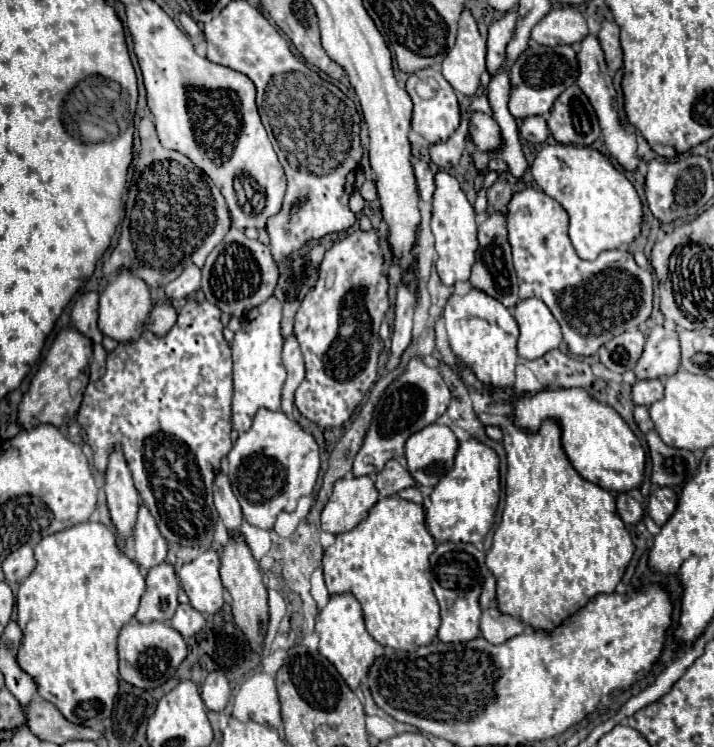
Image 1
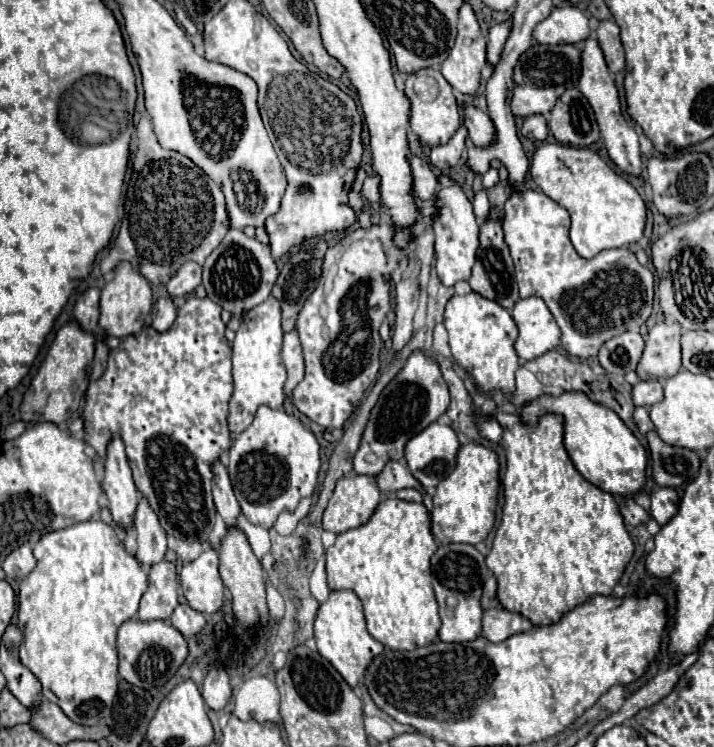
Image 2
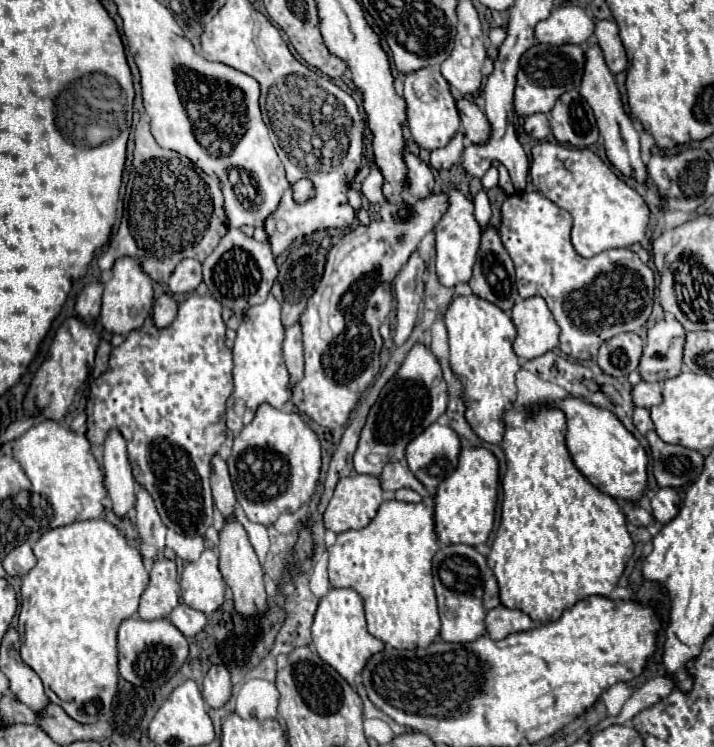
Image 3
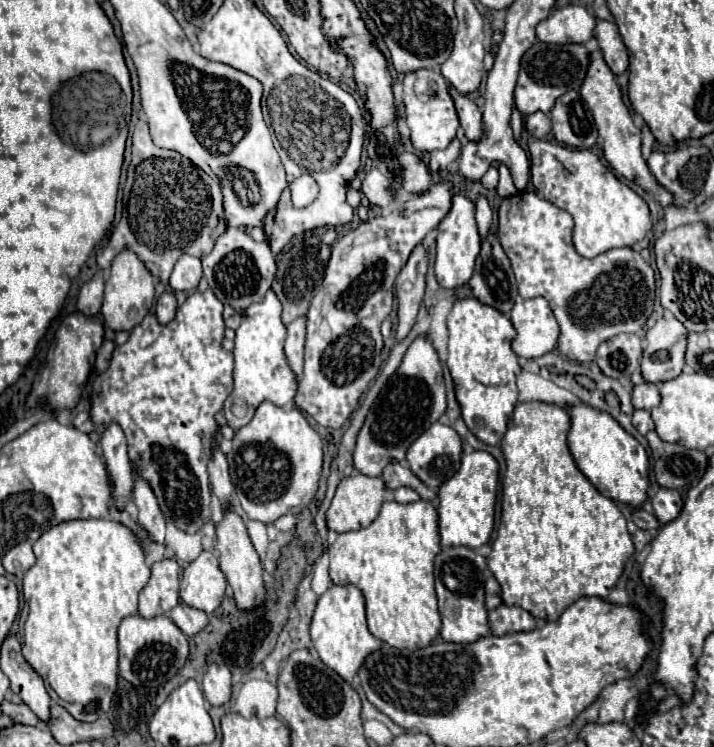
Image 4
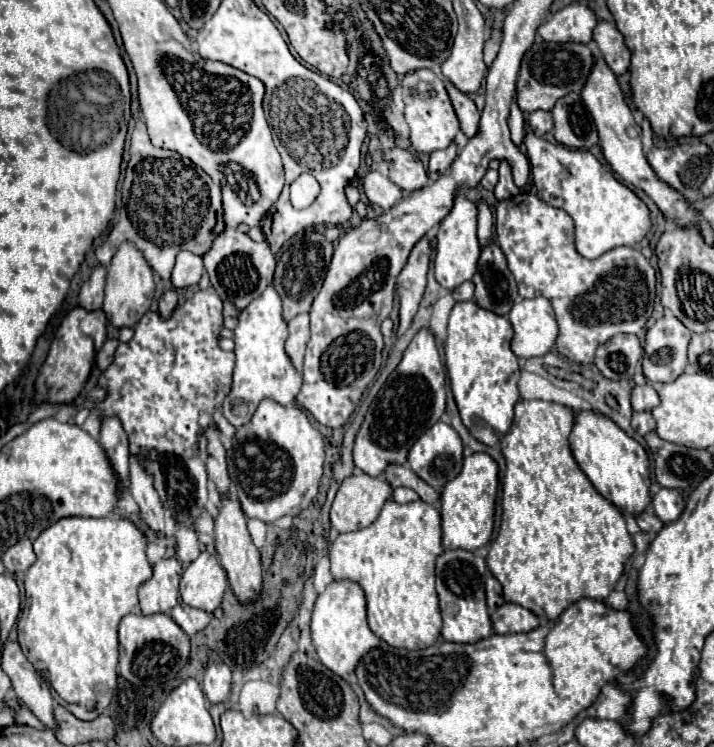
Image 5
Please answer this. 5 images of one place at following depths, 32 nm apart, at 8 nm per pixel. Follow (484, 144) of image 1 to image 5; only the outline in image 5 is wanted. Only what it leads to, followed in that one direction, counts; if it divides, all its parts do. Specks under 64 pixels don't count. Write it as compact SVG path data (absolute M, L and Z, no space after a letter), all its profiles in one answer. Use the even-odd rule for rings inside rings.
M444 80L444 84L446 84L446 92L448 92L450 100L452 100L452 106L456 110L456 116L460 120L462 132L468 138L472 138L478 132L478 120L480 120L480 112L476 110L476 104L472 102L470 96L462 94L450 80Z

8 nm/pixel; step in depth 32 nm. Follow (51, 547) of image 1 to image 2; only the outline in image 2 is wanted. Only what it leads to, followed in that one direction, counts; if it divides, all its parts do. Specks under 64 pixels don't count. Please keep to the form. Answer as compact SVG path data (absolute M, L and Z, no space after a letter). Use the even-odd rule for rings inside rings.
M86 520L86 522L78 522L74 526L68 526L68 528L62 528L62 530L54 530L50 534L44 534L38 544L34 546L34 556L38 560L36 568L20 582L20 592L18 592L18 626L22 630L22 646L20 646L20 660L26 668L30 668L38 680L42 682L42 694L58 704L64 714L78 722L78 724L84 724L84 726L94 726L94 724L100 724L112 710L112 702L114 702L114 696L116 696L116 690L118 690L118 652L116 652L116 634L118 634L118 628L122 626L122 622L130 620L136 612L138 612L138 602L142 598L142 594L146 592L146 586L148 586L148 576L142 568L142 564L138 562L138 558L126 550L124 542L118 538L116 530L112 526L108 526L106 522L102 520Z

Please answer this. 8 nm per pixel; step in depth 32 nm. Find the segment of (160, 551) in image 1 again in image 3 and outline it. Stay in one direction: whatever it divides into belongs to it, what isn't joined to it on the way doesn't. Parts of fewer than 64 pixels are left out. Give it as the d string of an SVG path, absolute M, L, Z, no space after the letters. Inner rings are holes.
M138 486L136 492L136 526L140 532L140 552L148 560L158 550L164 548L164 536L166 526L162 524L162 518L154 506L154 500L150 498L150 492L142 486Z

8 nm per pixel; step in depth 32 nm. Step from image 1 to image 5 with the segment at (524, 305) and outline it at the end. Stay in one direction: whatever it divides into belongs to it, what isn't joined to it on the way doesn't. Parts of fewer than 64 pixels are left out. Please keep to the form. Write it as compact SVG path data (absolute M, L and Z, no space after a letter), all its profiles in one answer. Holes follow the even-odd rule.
M538 296L530 300L518 300L512 306L508 320L514 328L510 348L516 356L534 358L552 350L558 336L558 324L546 298Z

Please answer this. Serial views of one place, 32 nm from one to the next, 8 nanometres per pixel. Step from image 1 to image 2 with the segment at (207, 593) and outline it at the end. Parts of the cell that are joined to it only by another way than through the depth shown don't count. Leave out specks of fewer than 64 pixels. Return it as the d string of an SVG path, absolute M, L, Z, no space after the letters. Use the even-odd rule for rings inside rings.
M204 550L200 558L184 564L180 572L180 586L188 604L204 614L220 610L224 602L224 584L218 574L218 552Z

